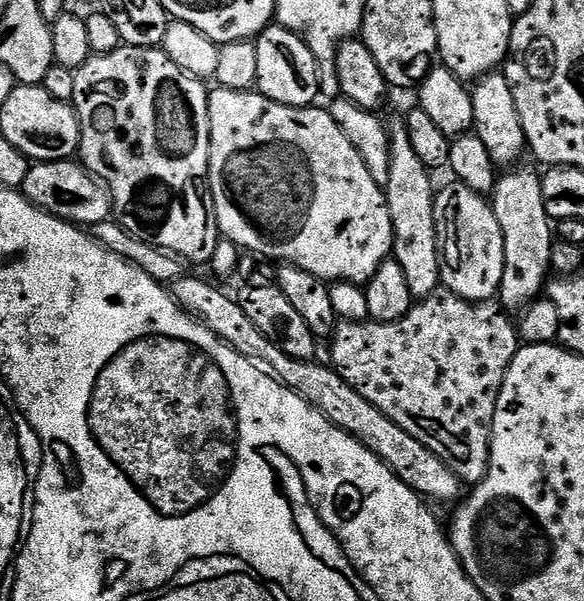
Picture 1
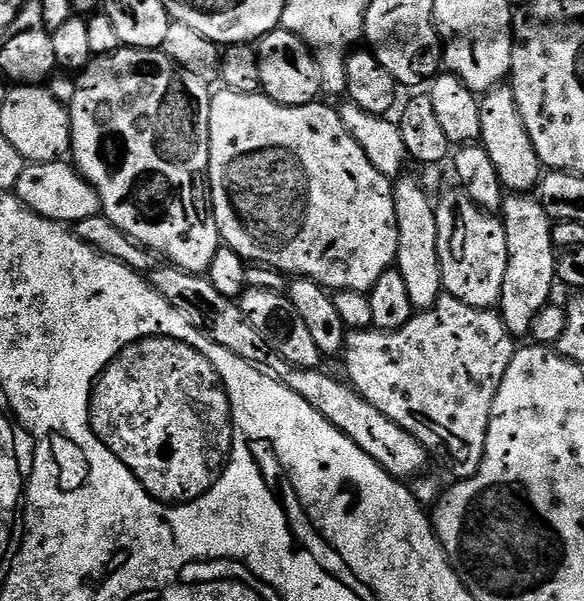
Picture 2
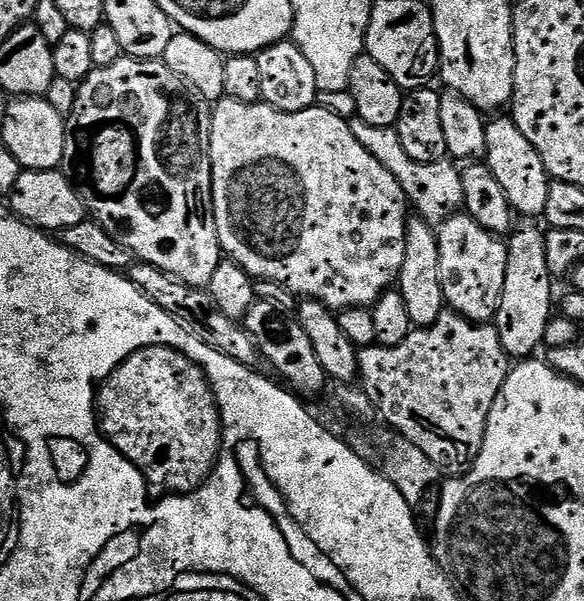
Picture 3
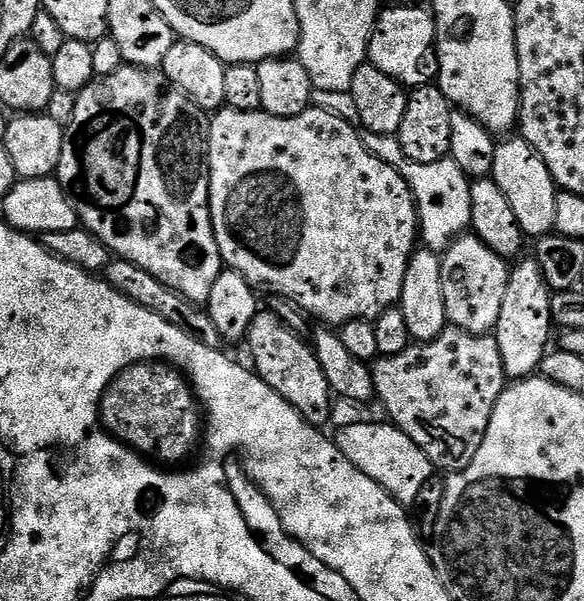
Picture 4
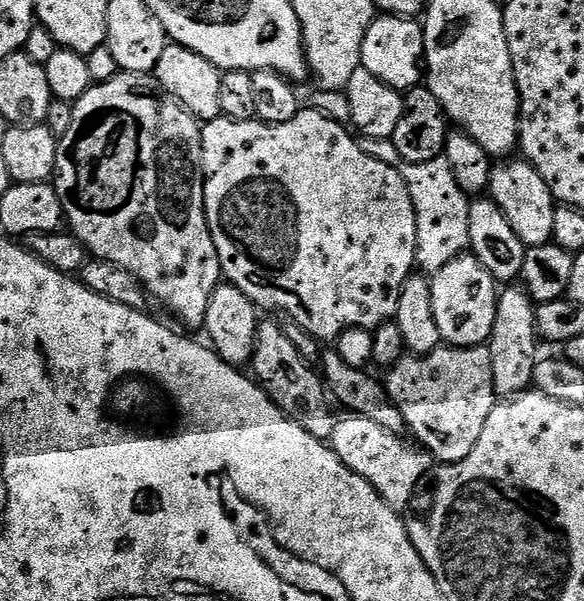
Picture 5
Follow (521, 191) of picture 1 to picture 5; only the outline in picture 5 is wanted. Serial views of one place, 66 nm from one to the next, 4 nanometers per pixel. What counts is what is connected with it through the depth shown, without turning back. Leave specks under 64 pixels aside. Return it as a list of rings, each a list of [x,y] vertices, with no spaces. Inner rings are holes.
[[[508,286],[499,293],[492,339],[487,345],[494,362],[494,386],[497,397],[515,398],[533,387],[534,366],[538,359],[538,308],[523,286]]]

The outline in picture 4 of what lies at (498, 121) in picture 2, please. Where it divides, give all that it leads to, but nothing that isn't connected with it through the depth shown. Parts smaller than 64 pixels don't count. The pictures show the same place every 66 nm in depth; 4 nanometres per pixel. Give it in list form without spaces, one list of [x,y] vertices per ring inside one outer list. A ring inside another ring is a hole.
[[[504,138],[497,143],[490,178],[498,186],[498,190],[502,190],[506,202],[510,202],[510,210],[514,210],[514,218],[518,218],[518,226],[525,237],[553,235],[554,202],[558,189],[550,170],[546,170],[546,162],[542,162],[538,153],[522,138],[508,139],[512,138]]]

